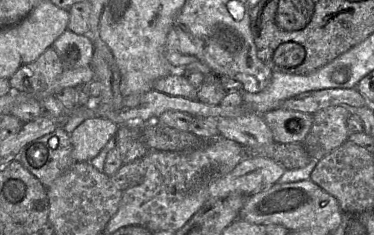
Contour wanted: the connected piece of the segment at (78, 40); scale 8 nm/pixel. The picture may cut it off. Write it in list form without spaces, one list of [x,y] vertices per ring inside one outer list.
[[[66,29],[53,43],[65,69],[90,65],[94,47],[88,35],[78,35]]]

